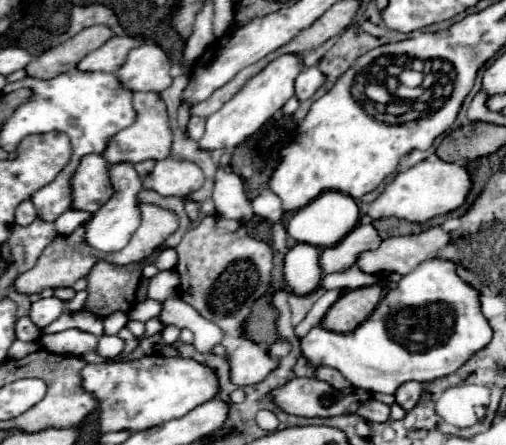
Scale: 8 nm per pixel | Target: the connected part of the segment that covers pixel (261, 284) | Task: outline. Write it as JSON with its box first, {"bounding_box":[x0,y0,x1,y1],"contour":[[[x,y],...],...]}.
{"bounding_box":[174,214,276,386],"contour":[[[210,214],[186,232],[176,254],[178,264],[174,270],[180,276],[178,296],[206,320],[212,320],[222,328],[222,346],[226,348],[230,362],[230,382],[236,386],[262,382],[276,368],[276,360],[268,356],[266,348],[246,340],[242,332],[244,320],[250,316],[258,294],[264,294],[270,286],[272,246],[250,238],[238,220],[226,220],[220,214]]]}

